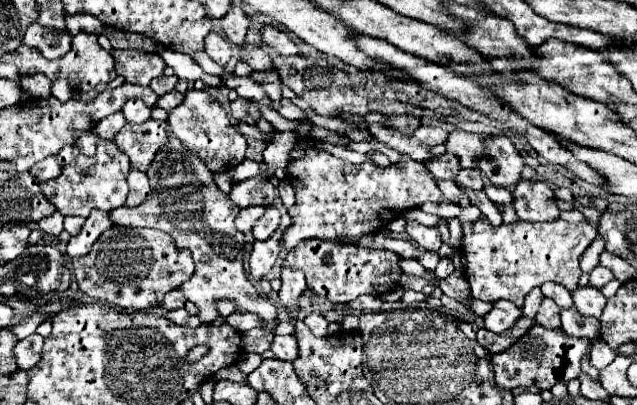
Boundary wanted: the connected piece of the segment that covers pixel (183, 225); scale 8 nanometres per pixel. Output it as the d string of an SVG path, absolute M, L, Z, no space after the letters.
M171 135L167 147L163 147L163 151L159 151L159 155L155 155L155 163L151 163L151 167L147 169L147 177L151 179L151 199L147 199L145 203L137 205L137 207L119 207L111 213L111 219L115 225L137 225L137 227L153 227L153 229L161 229L165 233L169 233L175 243L179 247L187 247L193 253L193 261L195 261L195 273L191 275L189 281L181 283L177 287L177 291L181 291L187 299L191 299L197 309L199 309L199 319L205 323L211 323L219 317L219 301L233 301L235 303L235 311L239 313L255 313L263 327L269 327L271 323L277 321L277 309L257 293L255 285L247 279L245 269L243 269L243 233L239 233L233 225L235 217L239 215L239 207L219 191L219 187L213 181L211 171L207 171L207 167L203 167L203 161L195 155L191 155L191 151L187 151L187 147L183 147L183 143L179 143L179 139L175 139Z

